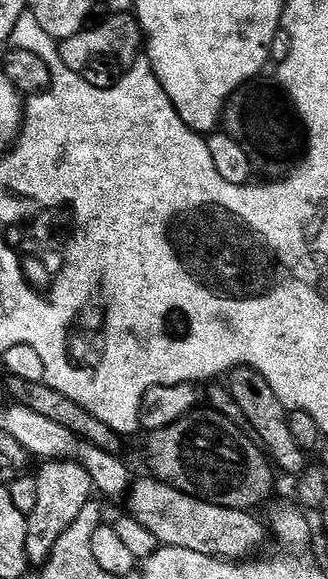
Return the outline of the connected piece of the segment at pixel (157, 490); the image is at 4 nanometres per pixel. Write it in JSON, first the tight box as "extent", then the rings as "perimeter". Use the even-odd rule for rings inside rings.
{"extent":[126,476,269,560],"perimeter":[[[144,476],[140,482],[132,481],[126,504],[131,509],[130,517],[145,524],[157,536],[160,547],[189,548],[189,552],[201,552],[210,558],[247,560],[260,553],[258,550],[266,544],[267,534],[269,538],[268,527],[267,530],[263,527],[258,513],[209,504],[150,476]]]}

